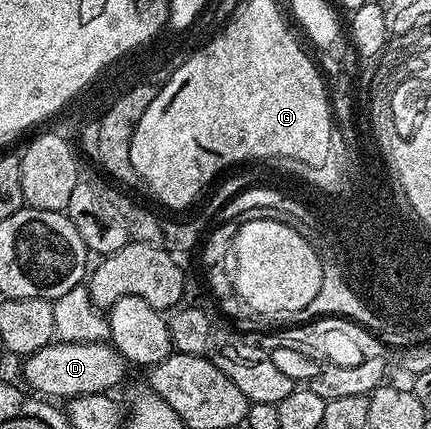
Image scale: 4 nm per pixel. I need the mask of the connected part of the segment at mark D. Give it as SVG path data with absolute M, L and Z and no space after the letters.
M54 340L47 347L28 354L24 361L24 384L34 394L44 395L49 399L68 399L75 395L113 391L113 388L124 379L125 369L127 370L126 362L112 344L100 341Z

